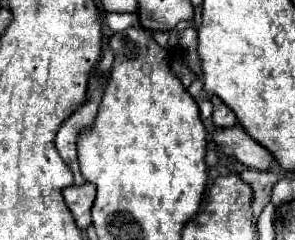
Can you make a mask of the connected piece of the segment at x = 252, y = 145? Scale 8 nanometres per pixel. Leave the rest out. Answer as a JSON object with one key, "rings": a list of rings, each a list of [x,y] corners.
{"rings":[[[240,124],[232,128],[218,128],[214,132],[214,142],[226,154],[236,156],[236,160],[254,170],[270,170],[274,164],[274,156],[264,150],[264,146],[258,144],[254,138],[250,138]]]}

